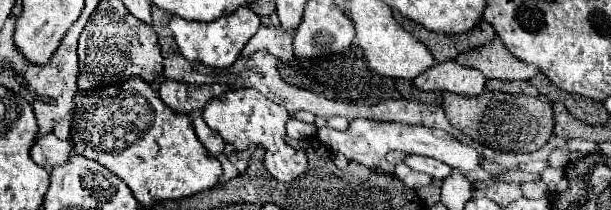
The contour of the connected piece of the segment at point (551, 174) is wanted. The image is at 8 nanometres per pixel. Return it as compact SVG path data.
M547 169L541 173L541 179L547 183L547 187L551 191L557 191L557 193L561 193L569 187L569 181L567 181L563 169Z

